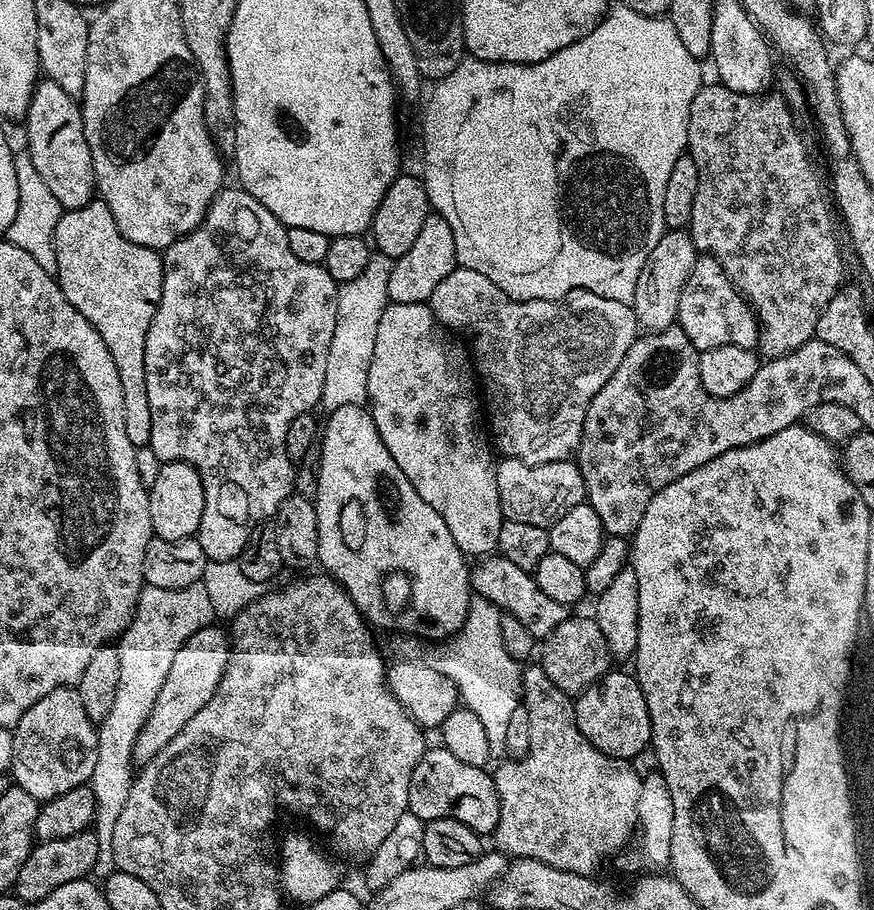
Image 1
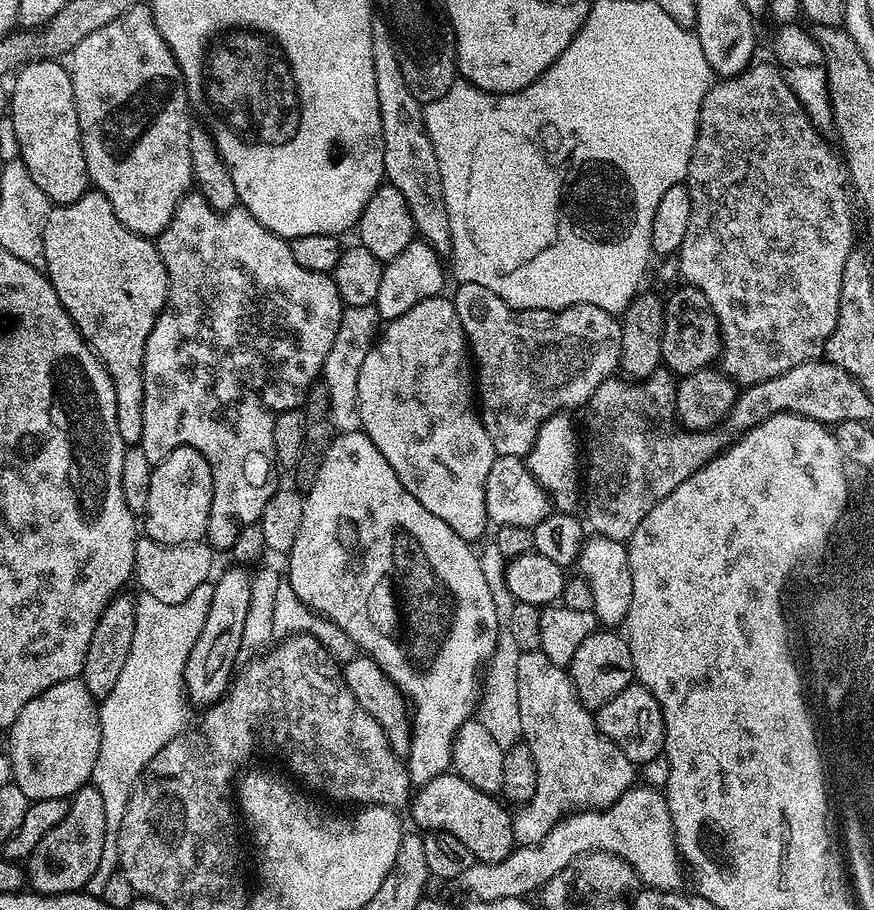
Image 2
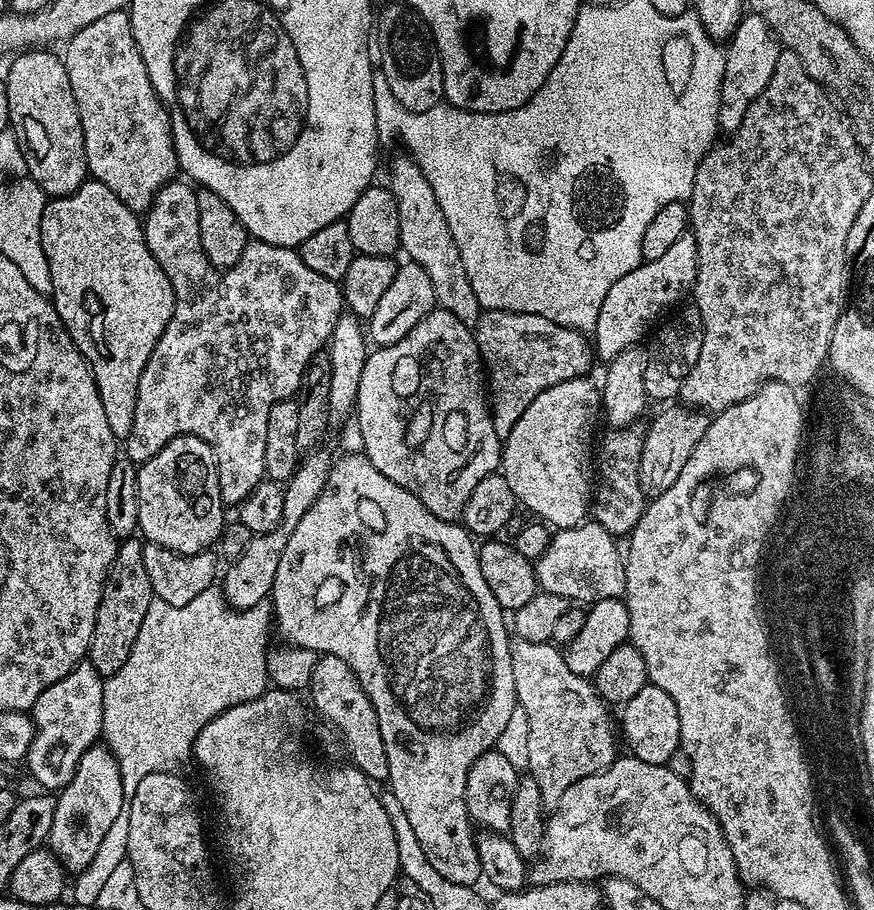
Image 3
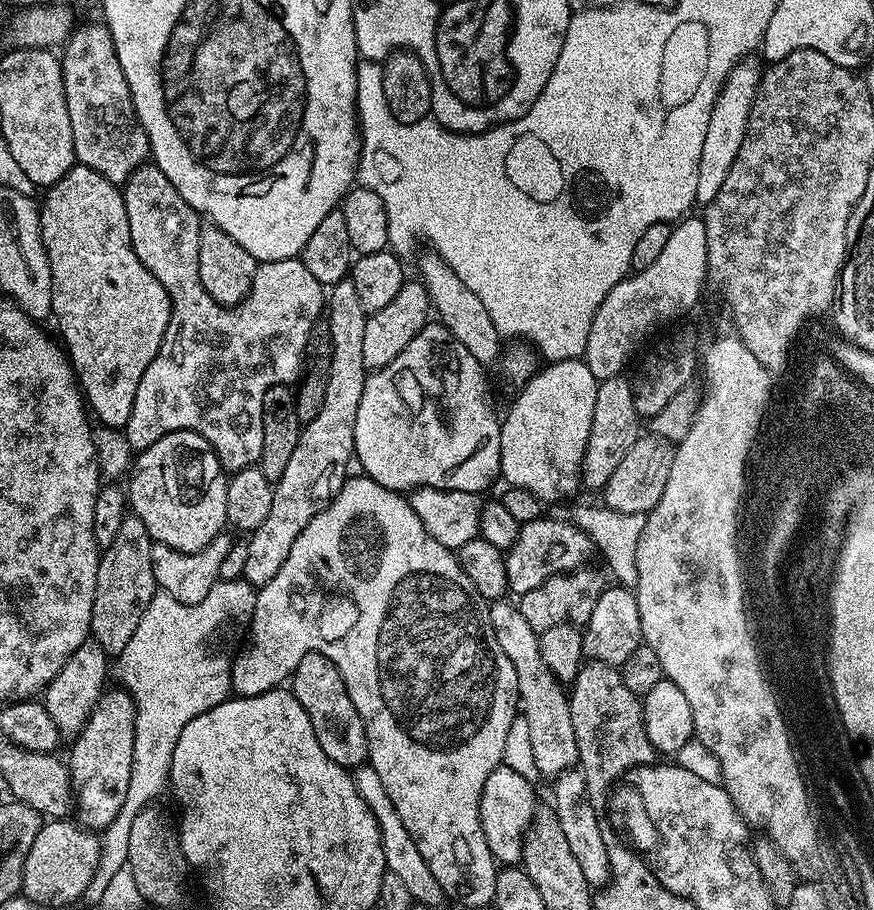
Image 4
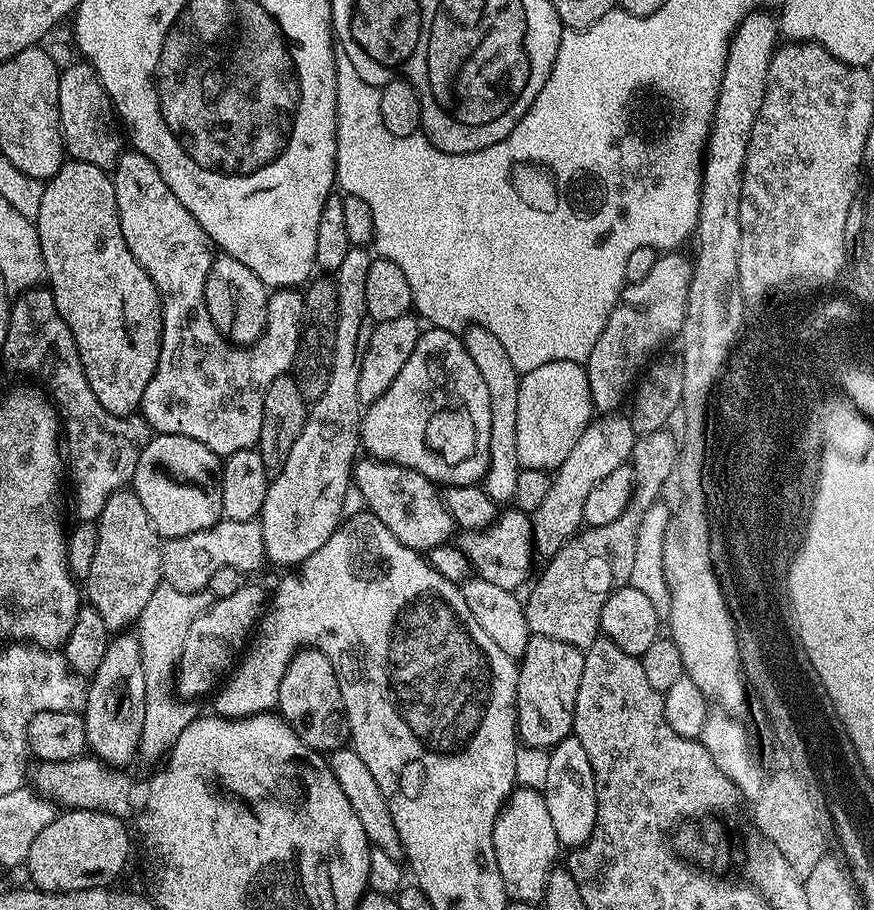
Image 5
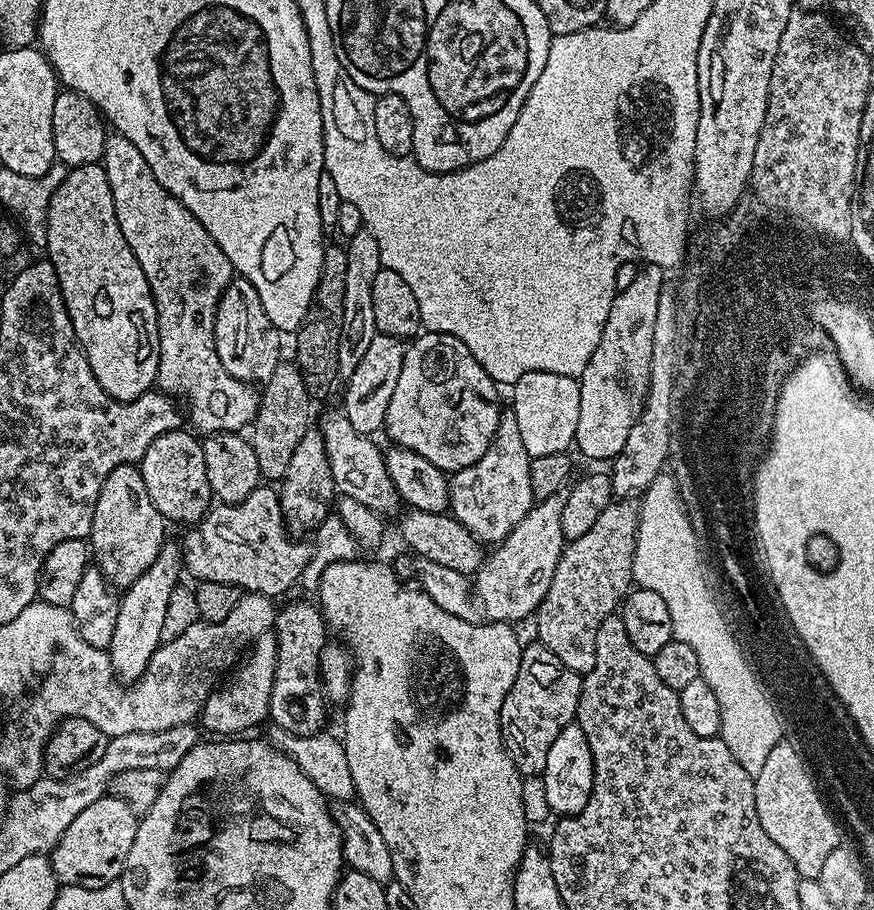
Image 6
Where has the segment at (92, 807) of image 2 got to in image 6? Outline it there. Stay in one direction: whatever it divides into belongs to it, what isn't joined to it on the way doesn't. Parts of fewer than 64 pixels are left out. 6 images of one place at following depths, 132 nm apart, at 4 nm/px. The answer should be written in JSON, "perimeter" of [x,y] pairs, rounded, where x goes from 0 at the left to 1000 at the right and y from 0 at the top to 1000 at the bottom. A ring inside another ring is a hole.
{"perimeter":[[[189,596],[181,613],[176,613],[176,622],[158,635],[146,646],[141,647],[136,656],[135,684],[130,684],[130,701],[126,701],[122,719],[128,729],[128,738],[138,752],[151,752],[165,736],[172,723],[183,713],[185,707],[185,688],[190,684],[190,666],[195,662],[195,653],[207,641],[208,602],[205,597]]]}

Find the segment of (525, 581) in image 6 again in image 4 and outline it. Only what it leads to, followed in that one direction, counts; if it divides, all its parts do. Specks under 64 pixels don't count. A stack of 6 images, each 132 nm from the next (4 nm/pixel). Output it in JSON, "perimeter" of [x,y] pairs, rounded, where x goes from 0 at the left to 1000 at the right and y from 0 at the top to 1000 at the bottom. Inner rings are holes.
{"perimeter":[[[713,412],[684,421],[684,437],[680,437],[680,464],[675,464],[675,481],[670,486],[670,499],[666,503],[664,525],[667,535],[690,538],[707,508],[716,503],[716,495],[725,490],[735,475],[735,462],[725,451],[725,433],[722,416]]]}

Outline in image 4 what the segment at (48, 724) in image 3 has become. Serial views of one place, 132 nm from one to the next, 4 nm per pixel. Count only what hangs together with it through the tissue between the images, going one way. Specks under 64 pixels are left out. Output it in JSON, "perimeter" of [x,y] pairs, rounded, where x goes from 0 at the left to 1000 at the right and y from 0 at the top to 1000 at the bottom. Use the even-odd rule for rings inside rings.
{"perimeter":[[[102,701],[85,714],[85,719],[80,719],[76,732],[71,732],[71,736],[66,736],[64,744],[55,751],[48,762],[48,773],[57,789],[62,789],[62,798],[66,798],[70,810],[86,811],[94,798],[98,798],[114,764],[121,759],[119,746],[122,743],[126,743],[126,722],[110,703]]]}

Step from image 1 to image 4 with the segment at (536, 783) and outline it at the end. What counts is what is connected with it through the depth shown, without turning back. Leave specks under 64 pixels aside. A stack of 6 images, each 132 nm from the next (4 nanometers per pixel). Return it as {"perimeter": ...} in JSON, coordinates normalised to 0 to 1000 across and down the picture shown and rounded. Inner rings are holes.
{"perimeter":[[[578,657],[559,663],[561,688],[565,692],[565,701],[570,701],[570,710],[574,710],[574,719],[584,723],[588,741],[593,741],[594,777],[602,793],[606,793],[611,837],[616,841],[619,854],[635,855],[651,847],[661,835],[661,815],[657,811],[657,793],[652,789],[651,762],[621,727],[617,716],[617,698],[606,684],[602,684],[595,667],[584,660]]]}

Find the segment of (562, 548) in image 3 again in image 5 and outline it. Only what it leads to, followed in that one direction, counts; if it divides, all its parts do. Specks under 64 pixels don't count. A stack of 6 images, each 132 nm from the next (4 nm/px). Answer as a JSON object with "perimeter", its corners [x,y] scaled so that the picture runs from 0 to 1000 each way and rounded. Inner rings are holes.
{"perimeter":[[[573,562],[559,580],[541,585],[527,584],[525,589],[526,607],[534,613],[539,627],[548,636],[565,640],[565,644],[574,644],[574,648],[590,651],[594,647],[594,642],[604,633],[604,623],[609,620],[609,611],[611,612],[605,564]]]}

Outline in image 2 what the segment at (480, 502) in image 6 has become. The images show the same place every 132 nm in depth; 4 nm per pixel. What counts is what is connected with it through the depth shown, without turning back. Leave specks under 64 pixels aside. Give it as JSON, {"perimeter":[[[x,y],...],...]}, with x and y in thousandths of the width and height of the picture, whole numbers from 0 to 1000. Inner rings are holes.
{"perimeter":[[[438,21],[426,23],[426,63],[428,64],[428,95],[432,99],[432,121],[437,134],[437,152],[439,153],[439,191],[443,201],[460,209],[465,224],[469,226],[469,235],[476,245],[479,263],[486,264],[492,271],[505,279],[517,275],[517,238],[510,235],[508,221],[508,196],[501,187],[501,169],[497,169],[497,156],[492,156],[492,147],[485,133],[485,115],[469,103],[469,95],[465,95],[465,86],[460,86],[460,73],[455,68],[455,59],[449,49],[449,36],[444,34]]]}

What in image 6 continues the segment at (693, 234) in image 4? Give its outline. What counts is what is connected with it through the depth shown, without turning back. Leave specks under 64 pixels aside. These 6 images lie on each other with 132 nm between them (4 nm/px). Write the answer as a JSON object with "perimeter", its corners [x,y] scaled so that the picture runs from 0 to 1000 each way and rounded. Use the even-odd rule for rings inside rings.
{"perimeter":[[[737,290],[729,298],[723,313],[705,322],[698,336],[698,349],[693,349],[693,358],[689,363],[689,371],[684,371],[684,380],[680,380],[675,398],[670,398],[670,407],[666,407],[661,414],[664,454],[658,491],[664,492],[665,499],[673,505],[704,505],[712,490],[716,490],[716,481],[721,473],[725,473],[725,464],[730,464],[735,455],[741,436],[741,425],[746,419],[746,386],[751,382],[751,355],[755,352],[755,324],[760,321],[760,299],[761,296],[754,290]]]}

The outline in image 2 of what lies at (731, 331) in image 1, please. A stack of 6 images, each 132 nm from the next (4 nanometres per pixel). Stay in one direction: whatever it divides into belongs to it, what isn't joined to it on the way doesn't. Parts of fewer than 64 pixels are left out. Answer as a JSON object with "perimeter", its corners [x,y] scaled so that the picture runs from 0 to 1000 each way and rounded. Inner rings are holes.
{"perimeter":[[[783,312],[770,323],[763,326],[760,336],[760,362],[757,363],[757,400],[763,408],[781,415],[794,411],[799,407],[820,399],[824,389],[824,359],[819,353],[817,341],[812,341],[812,332],[803,319],[792,312]]]}

